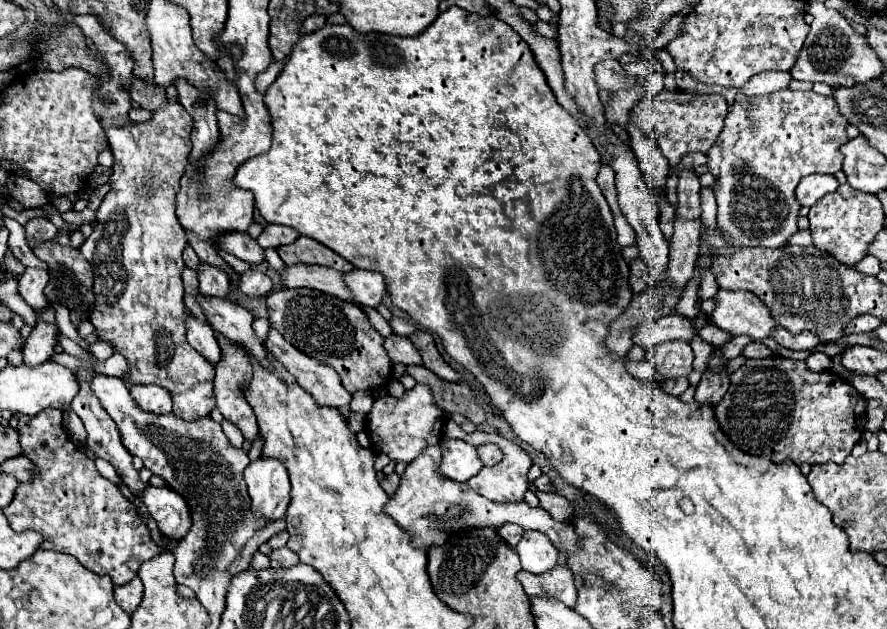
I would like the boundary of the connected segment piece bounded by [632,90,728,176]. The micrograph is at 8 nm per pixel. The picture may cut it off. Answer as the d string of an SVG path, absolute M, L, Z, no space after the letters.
M662 90L654 98L638 100L632 112L632 120L640 126L640 130L646 136L656 138L662 154L668 158L668 166L670 166L668 176L672 176L682 156L690 152L708 152L712 148L712 144L720 134L720 128L724 126L726 114L728 114L728 104L720 94L690 96L684 94L682 90L676 92Z

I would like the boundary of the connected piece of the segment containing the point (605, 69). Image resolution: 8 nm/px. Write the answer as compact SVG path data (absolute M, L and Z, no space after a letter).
M604 60L596 64L596 84L598 88L606 90L622 90L624 82L628 82L628 74L624 74L624 68L618 60Z

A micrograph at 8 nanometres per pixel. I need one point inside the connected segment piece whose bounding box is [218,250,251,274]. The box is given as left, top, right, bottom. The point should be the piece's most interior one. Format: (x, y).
(239, 266)

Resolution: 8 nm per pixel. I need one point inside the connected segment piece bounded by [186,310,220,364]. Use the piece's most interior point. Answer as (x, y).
(200, 335)

